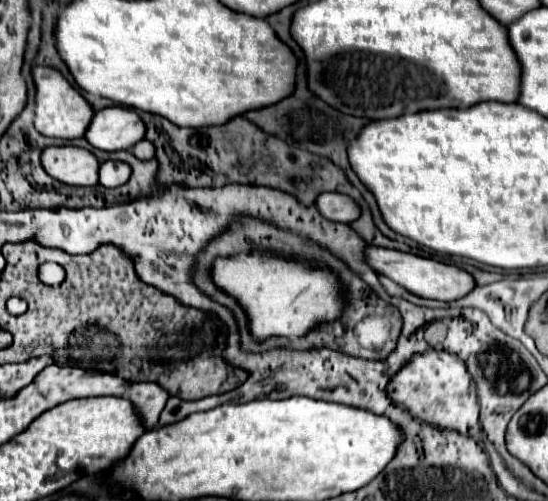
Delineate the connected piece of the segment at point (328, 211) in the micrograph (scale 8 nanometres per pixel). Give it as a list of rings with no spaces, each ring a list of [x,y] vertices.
[[[320,193],[316,197],[316,209],[322,217],[336,223],[352,223],[360,215],[358,205],[342,193]]]

